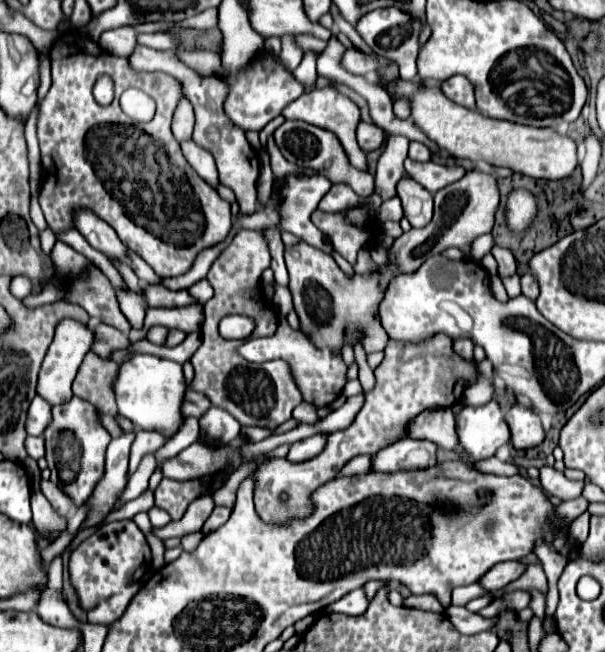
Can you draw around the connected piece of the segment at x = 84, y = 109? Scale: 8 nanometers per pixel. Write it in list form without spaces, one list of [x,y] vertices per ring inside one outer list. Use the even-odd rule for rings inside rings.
[[[59,34],[59,38],[55,40],[53,48],[51,48],[51,66],[53,66],[53,88],[49,88],[45,100],[41,102],[41,110],[39,110],[39,148],[41,148],[41,168],[43,168],[43,178],[41,178],[41,194],[39,194],[39,204],[41,204],[41,210],[45,214],[45,220],[47,224],[51,226],[53,232],[61,234],[65,230],[71,230],[75,228],[73,224],[73,212],[77,208],[89,208],[91,212],[95,212],[101,220],[105,220],[115,232],[117,236],[121,238],[121,242],[131,248],[137,256],[141,256],[159,276],[163,278],[169,278],[169,276],[179,276],[179,274],[185,274],[197,254],[201,252],[201,248],[209,248],[213,244],[219,244],[227,238],[229,230],[231,230],[231,224],[233,224],[233,216],[231,216],[231,206],[217,194],[217,190],[213,190],[203,178],[197,176],[197,172],[189,166],[189,162],[185,160],[185,156],[181,154],[181,148],[177,144],[177,140],[173,138],[171,134],[171,118],[173,118],[173,112],[179,104],[181,98],[185,98],[183,94],[183,88],[181,88],[181,82],[179,80],[173,80],[173,76],[169,74],[163,74],[163,72],[133,72],[133,68],[129,68],[129,60],[127,58],[121,58],[121,56],[113,56],[109,52],[105,52],[103,48],[99,48],[95,42],[91,40],[83,40],[85,36],[81,34]],[[101,74],[107,74],[113,84],[115,84],[115,100],[109,104],[109,106],[99,106],[93,98],[93,84],[97,82],[97,78]],[[129,86],[135,86],[139,90],[143,90],[145,94],[149,94],[153,100],[157,100],[157,112],[153,116],[151,122],[145,122],[145,124],[139,124],[139,122],[133,122],[127,114],[123,114],[123,110],[119,108],[119,96],[129,88]]]

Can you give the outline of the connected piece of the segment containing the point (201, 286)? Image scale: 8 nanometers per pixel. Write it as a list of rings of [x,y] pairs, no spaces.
[[[199,280],[195,286],[187,288],[187,292],[197,300],[197,302],[207,302],[213,296],[213,288],[209,284],[209,280]]]

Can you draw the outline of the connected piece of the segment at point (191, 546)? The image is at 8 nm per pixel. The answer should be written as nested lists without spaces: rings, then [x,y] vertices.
[[[196,532],[192,534],[185,535],[181,539],[181,544],[184,550],[187,552],[191,552],[195,550],[195,548],[198,546],[199,542],[204,537],[204,534],[202,532]]]

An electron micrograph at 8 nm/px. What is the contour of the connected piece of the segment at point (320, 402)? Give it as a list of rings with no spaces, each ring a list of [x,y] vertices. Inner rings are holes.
[[[279,316],[278,328],[273,336],[251,338],[239,348],[239,352],[245,360],[258,364],[276,358],[285,360],[293,372],[295,384],[297,384],[303,400],[317,408],[329,406],[341,394],[341,390],[347,382],[347,364],[343,362],[343,358],[333,356],[333,352],[317,352],[317,348],[313,348],[313,344],[309,344],[309,336],[305,336],[305,332],[293,330],[282,316]]]

